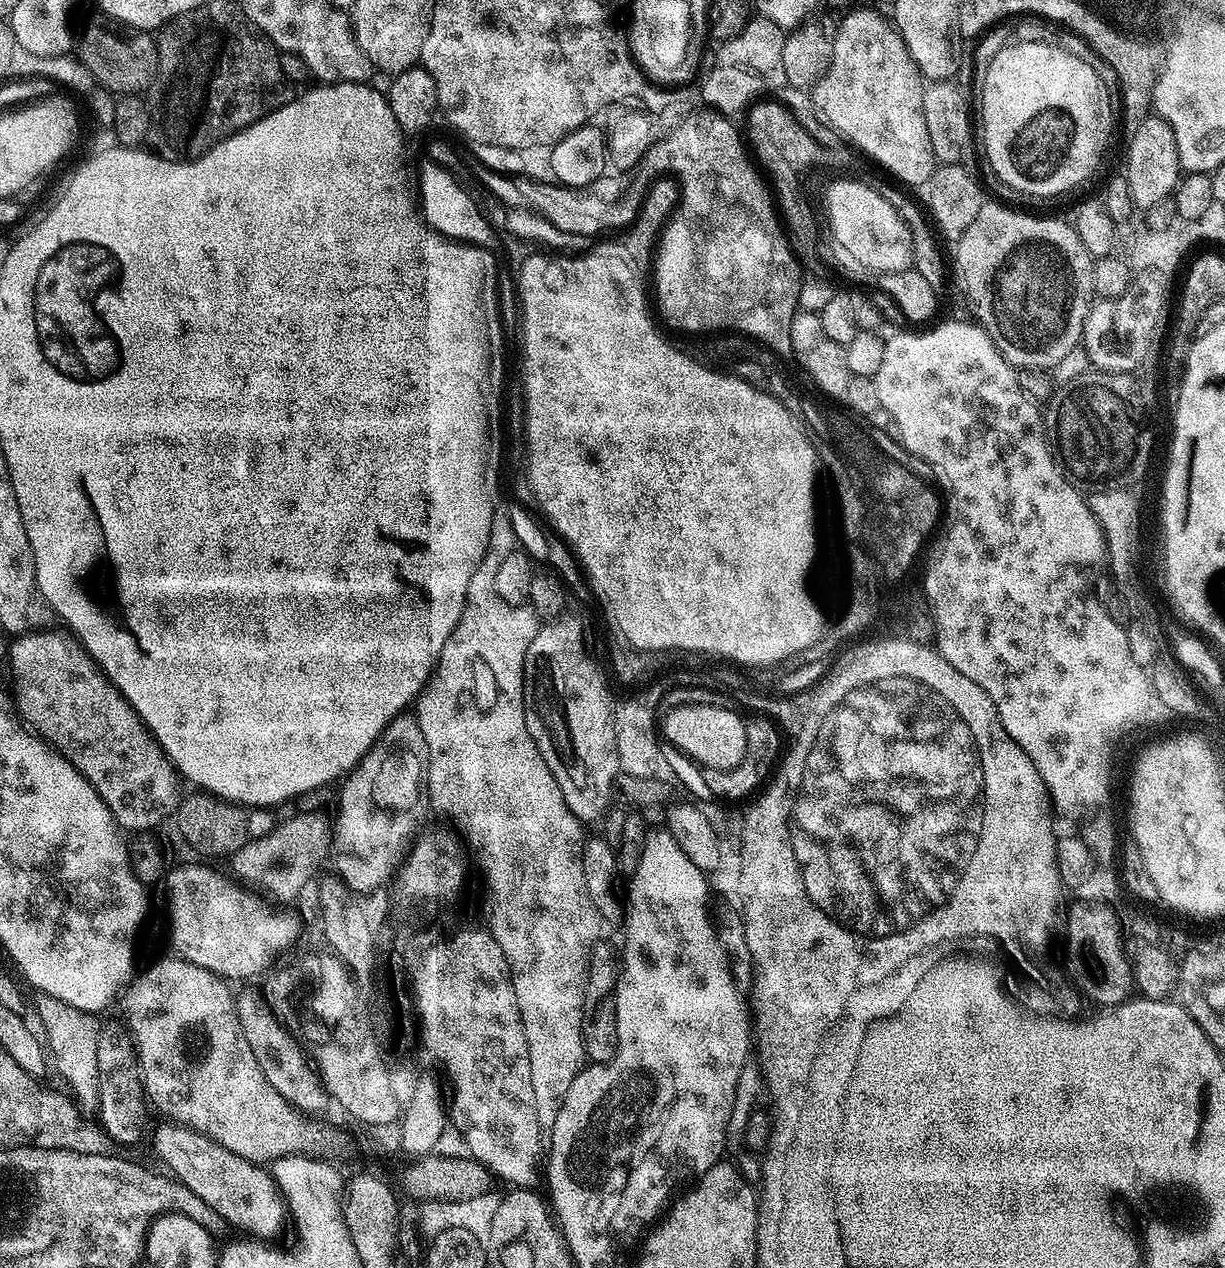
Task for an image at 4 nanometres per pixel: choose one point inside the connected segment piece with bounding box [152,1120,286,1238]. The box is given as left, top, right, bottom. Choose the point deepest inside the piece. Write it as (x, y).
(245, 1194)

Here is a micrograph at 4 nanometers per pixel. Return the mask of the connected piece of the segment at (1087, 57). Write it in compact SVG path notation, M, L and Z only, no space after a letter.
M1016 18L1011 22L1001 22L988 29L975 41L976 53L972 56L972 92L973 97L979 98L982 94L982 82L986 82L986 70L990 66L990 62L994 62L994 54L998 54L998 50L1002 50L1011 44L1021 44L1022 42L1042 42L1043 44L1057 43L1062 48L1069 49L1074 58L1082 58L1082 62L1086 62L1086 66L1094 69L1094 74L1098 74L1098 78L1102 78L1102 82L1106 86L1106 94L1110 98L1110 102L1114 106L1119 106L1122 102L1122 94L1120 93L1120 79L1118 74L1114 74L1114 66L1110 66L1110 62L1106 62L1106 58L1102 58L1102 54L1098 54L1092 47L1086 43L1081 36L1076 36L1073 32L1067 30L1057 31L1051 23L1045 22L1040 18Z

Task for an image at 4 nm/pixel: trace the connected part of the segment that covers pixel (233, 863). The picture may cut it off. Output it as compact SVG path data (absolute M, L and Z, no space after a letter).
M304 810L296 814L298 815L288 819L286 822L281 821L280 823L277 823L277 826L275 827L272 833L258 838L250 838L245 844L241 846L241 848L239 848L239 850L237 850L234 854L230 856L228 862L230 863L230 866L232 868L232 872L230 871L231 877L237 883L240 883L243 887L252 889L253 891L256 891L261 895L270 894L276 901L284 903L281 904L284 906L288 905L286 903L294 901L311 884L313 879L314 882L319 877L318 872L323 862L325 865L325 862L327 861L327 858L329 857L331 851L332 834L331 834L331 823L329 822L329 819L328 818L325 819L322 816L324 815L323 813L315 812L312 810Z

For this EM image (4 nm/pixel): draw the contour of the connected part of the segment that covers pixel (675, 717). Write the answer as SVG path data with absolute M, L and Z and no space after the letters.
M680 705L662 719L662 736L669 745L672 743L678 751L697 760L701 769L730 770L738 766L746 754L745 717L739 714L739 711L716 705Z

